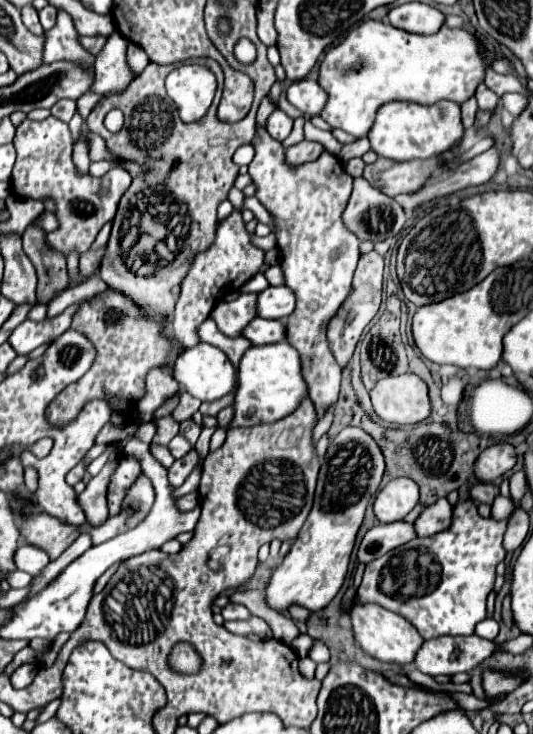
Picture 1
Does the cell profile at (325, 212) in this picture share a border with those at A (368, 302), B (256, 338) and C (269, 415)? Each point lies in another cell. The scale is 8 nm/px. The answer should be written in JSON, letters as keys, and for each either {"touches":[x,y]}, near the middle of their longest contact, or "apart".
{"A":{"touches":[335,314]},"B":{"touches":[285,329]},"C":{"touches":[300,366]}}

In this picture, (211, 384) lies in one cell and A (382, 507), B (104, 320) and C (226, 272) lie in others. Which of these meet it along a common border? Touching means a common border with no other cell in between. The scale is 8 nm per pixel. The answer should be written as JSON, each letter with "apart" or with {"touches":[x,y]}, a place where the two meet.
{"A":"apart","B":{"touches":[176,358]},"C":{"touches":[191,346]}}

